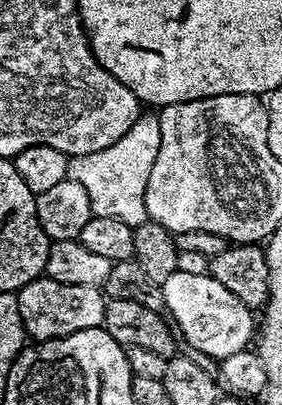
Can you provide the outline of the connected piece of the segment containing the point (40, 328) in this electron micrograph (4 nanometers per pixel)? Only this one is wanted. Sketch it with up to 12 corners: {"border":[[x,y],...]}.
{"border":[[33,279],[16,293],[31,340],[102,327],[92,285]]}

